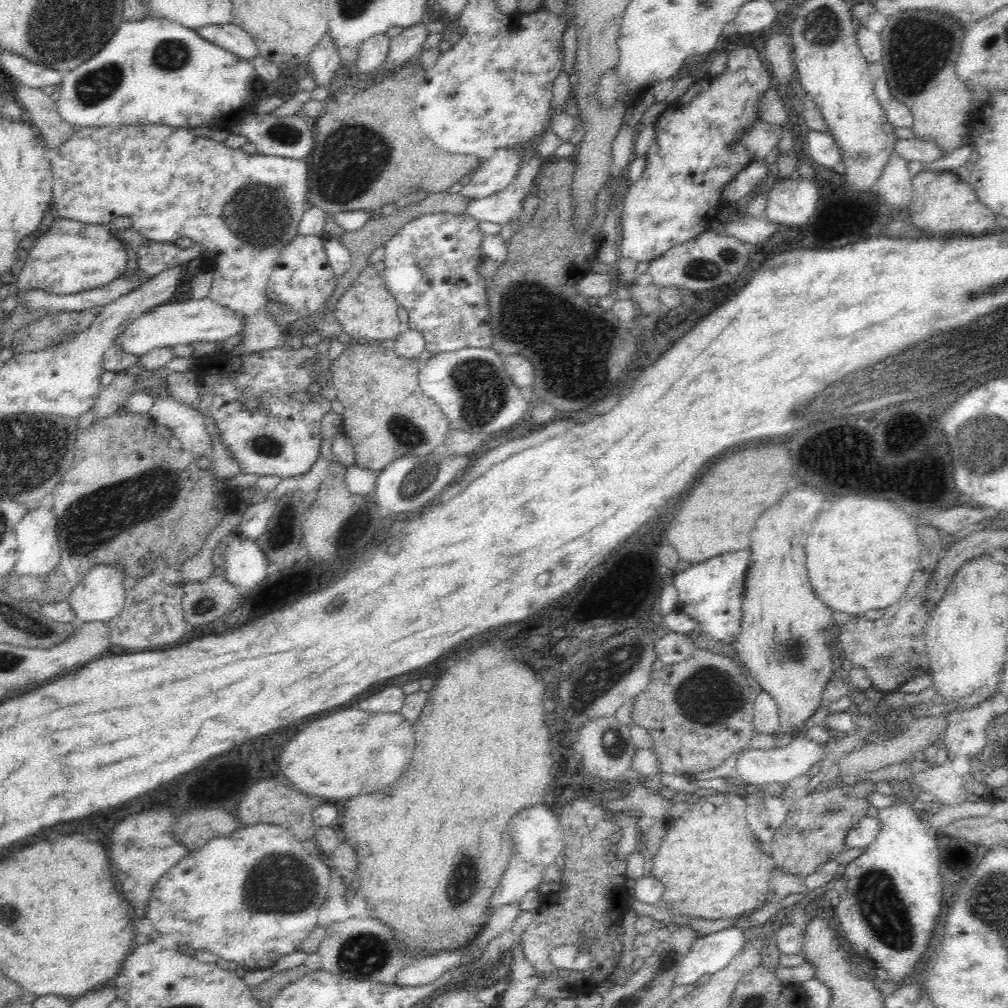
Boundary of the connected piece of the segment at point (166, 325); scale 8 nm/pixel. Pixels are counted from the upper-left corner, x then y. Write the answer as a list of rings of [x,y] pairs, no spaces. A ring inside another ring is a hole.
[[[209,296],[201,299],[189,298],[182,302],[164,303],[141,314],[118,336],[115,345],[139,358],[154,348],[178,348],[180,345],[200,341],[220,344],[230,336],[241,334],[242,326],[242,316],[214,302]]]

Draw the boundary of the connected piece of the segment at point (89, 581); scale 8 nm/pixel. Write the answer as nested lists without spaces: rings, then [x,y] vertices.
[[[119,564],[92,566],[67,598],[75,618],[82,622],[108,622],[118,616],[126,597],[125,572]]]

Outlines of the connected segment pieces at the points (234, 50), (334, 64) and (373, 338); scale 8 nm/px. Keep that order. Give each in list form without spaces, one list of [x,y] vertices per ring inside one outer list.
[[[209,24],[196,28],[196,32],[208,42],[225,48],[228,52],[250,60],[258,55],[257,46],[251,34],[234,24]]]
[[[326,33],[310,52],[307,64],[317,86],[330,86],[331,84],[331,88],[335,88],[335,81],[332,78],[341,73],[343,69],[338,47],[334,39],[330,37],[330,33]]]
[[[368,264],[351,288],[345,290],[338,299],[334,318],[341,325],[342,331],[352,339],[370,343],[394,340],[404,328],[396,315],[398,307],[394,295],[386,289],[381,274],[374,265]]]

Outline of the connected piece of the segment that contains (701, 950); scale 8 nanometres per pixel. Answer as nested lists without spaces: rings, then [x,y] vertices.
[[[738,924],[698,937],[680,961],[675,986],[696,985],[704,974],[712,975],[726,968],[742,950],[745,941],[743,929]]]

